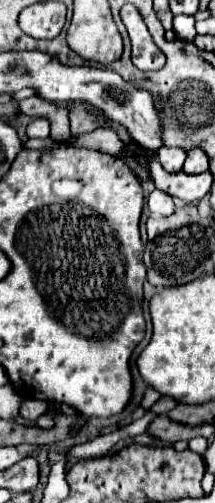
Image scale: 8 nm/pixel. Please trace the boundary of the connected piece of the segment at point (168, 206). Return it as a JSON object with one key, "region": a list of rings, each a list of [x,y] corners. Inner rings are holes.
{"region":[[[154,189],[148,197],[148,207],[150,207],[150,213],[154,217],[166,217],[166,215],[172,215],[174,213],[174,201],[168,193],[164,193],[162,189]]]}

